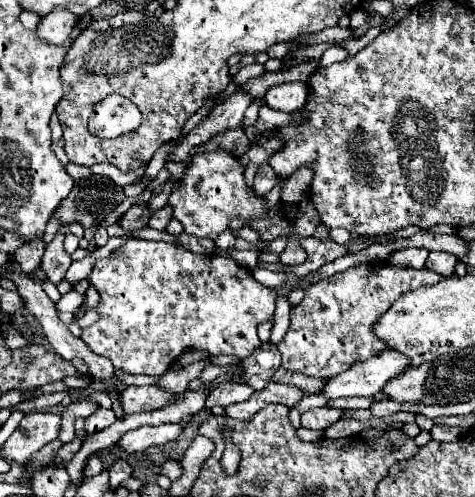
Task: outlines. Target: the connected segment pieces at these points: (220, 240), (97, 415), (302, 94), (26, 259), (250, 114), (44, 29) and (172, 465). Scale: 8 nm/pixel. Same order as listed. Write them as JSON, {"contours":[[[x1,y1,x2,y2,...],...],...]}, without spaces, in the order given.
{"contours":[[[226,230,226,232,222,232,222,234,214,240,214,244,216,244,218,250,232,250,234,244,236,244,236,236,234,236,230,230]],[[96,408,94,414,90,414,88,418,84,418,84,430,86,434,92,434,92,432,100,432,102,428,110,426,112,422,116,420,114,416,114,410,106,410,106,408]],[[290,82,290,84,272,86,264,96,264,100,266,100,266,104,270,108,284,110,284,112,304,108,306,98,308,98,308,86,302,84,302,82]],[[34,240,34,242,26,242,22,244,16,254,14,254,14,260,20,264,22,272,32,272,40,266,40,260,42,260,42,254,44,254,44,242,42,240]],[[254,100,252,104,250,104,250,108,246,110,246,116,244,116,244,126,254,126,256,124,256,120,258,120,258,110,260,110,260,106,262,106,262,100]],[[52,10,46,18,38,22,36,34,40,40,46,40,48,44,62,46,68,40,76,22,78,18,74,18,74,14,70,14,68,10]],[[167,460,161,466,161,473,168,476,173,481,179,479,183,473,183,468,174,460]]]}

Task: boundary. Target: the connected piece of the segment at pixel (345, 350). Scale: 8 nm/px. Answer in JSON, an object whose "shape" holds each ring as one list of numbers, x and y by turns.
{"shape":[[386,262,360,264,344,272,338,272,306,290,304,300,290,312,290,328,284,340,278,344,282,354,282,368,302,372,314,378,330,378,350,364,368,360,370,356,386,350,386,344,378,342,372,334,372,326,380,314,404,292,418,286,434,285,444,279,443,275,423,268,396,268]]}

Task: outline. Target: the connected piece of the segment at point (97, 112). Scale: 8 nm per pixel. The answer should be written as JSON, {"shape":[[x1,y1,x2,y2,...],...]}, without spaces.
{"shape":[[110,94,94,106,88,130,98,138,116,138,140,126,140,110,120,94]]}

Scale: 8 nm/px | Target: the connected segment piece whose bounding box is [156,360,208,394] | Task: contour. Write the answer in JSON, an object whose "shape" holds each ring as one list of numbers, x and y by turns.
{"shape":[[202,360,202,362,196,362,192,366,186,366,186,368,170,368,166,370,162,376,158,376,158,382,156,386,162,388,164,392,170,392,170,394,178,394,182,390,188,388,188,382,198,378,200,370,206,366,208,360]]}

